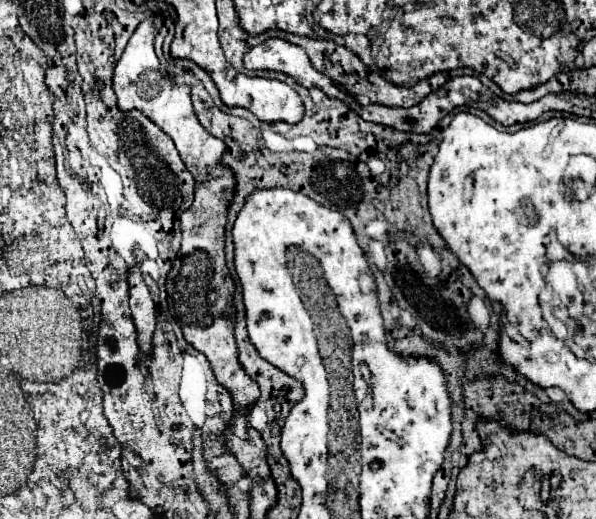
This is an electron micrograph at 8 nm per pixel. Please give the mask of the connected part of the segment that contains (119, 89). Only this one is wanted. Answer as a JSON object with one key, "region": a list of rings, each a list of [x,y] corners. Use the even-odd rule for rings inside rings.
{"region":[[[145,19],[135,33],[131,35],[121,59],[113,71],[113,89],[117,95],[119,111],[139,109],[147,115],[155,125],[159,125],[177,145],[177,151],[193,173],[197,181],[195,201],[193,205],[181,215],[181,251],[173,263],[171,275],[167,275],[167,293],[169,293],[169,311],[183,329],[185,339],[201,351],[209,363],[213,365],[217,381],[225,385],[233,393],[233,403],[237,415],[247,415],[249,409],[259,399],[259,385],[245,373],[239,363],[239,349],[235,343],[235,307],[233,293],[235,283],[229,275],[225,265],[225,223],[227,223],[227,209],[235,193],[235,175],[229,167],[221,165],[221,157],[227,151],[225,141],[213,137],[205,127],[199,123],[193,105],[191,93],[187,85],[175,85],[169,77],[161,73],[161,63],[153,51],[157,27],[153,19]],[[221,285],[229,287],[229,293],[221,293]]]}

